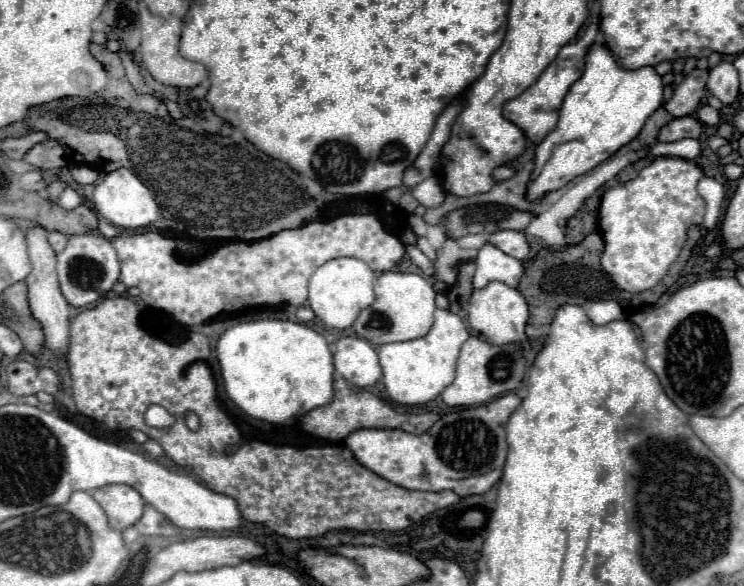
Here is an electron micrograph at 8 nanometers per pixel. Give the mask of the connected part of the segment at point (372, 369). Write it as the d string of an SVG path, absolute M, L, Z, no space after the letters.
M344 336L336 342L334 346L334 368L336 372L350 384L358 386L358 388L366 388L376 384L376 380L382 376L380 364L376 364L376 350L370 346L370 342L366 342L364 338L352 338L352 336Z

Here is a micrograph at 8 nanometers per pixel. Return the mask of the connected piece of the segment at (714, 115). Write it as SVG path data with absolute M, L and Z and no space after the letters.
M708 104L700 106L698 118L700 118L700 122L706 124L706 126L718 126L718 124L720 124L720 114L718 114L712 106L708 106Z

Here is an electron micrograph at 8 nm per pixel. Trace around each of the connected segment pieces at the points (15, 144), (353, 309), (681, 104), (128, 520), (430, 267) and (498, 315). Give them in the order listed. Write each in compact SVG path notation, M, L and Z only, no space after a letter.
M30 132L28 136L22 136L22 138L6 138L2 140L2 150L8 158L22 160L32 146L44 142L46 138L48 138L46 132Z
M336 258L320 266L312 278L310 278L310 296L308 304L314 310L316 318L322 320L326 328L336 328L336 330L346 330L350 328L358 314L374 302L374 282L376 282L376 272L366 266L366 262L358 258Z
M694 68L692 74L682 80L682 84L674 90L672 98L664 104L664 110L674 118L690 116L702 102L702 96L706 92L706 78L708 78L706 70Z
M112 484L92 492L94 500L104 508L108 516L108 524L114 530L126 530L134 526L144 512L142 496L126 484Z
M406 246L408 256L412 258L412 262L426 274L426 276L434 276L434 264L416 248L416 246Z
M490 282L490 286L472 292L470 306L468 306L470 328L476 330L480 336L486 338L486 342L494 346L504 344L504 346L516 346L520 350L530 348L530 338L526 336L526 330L524 330L528 324L528 318L530 318L530 312L524 296L502 282Z

